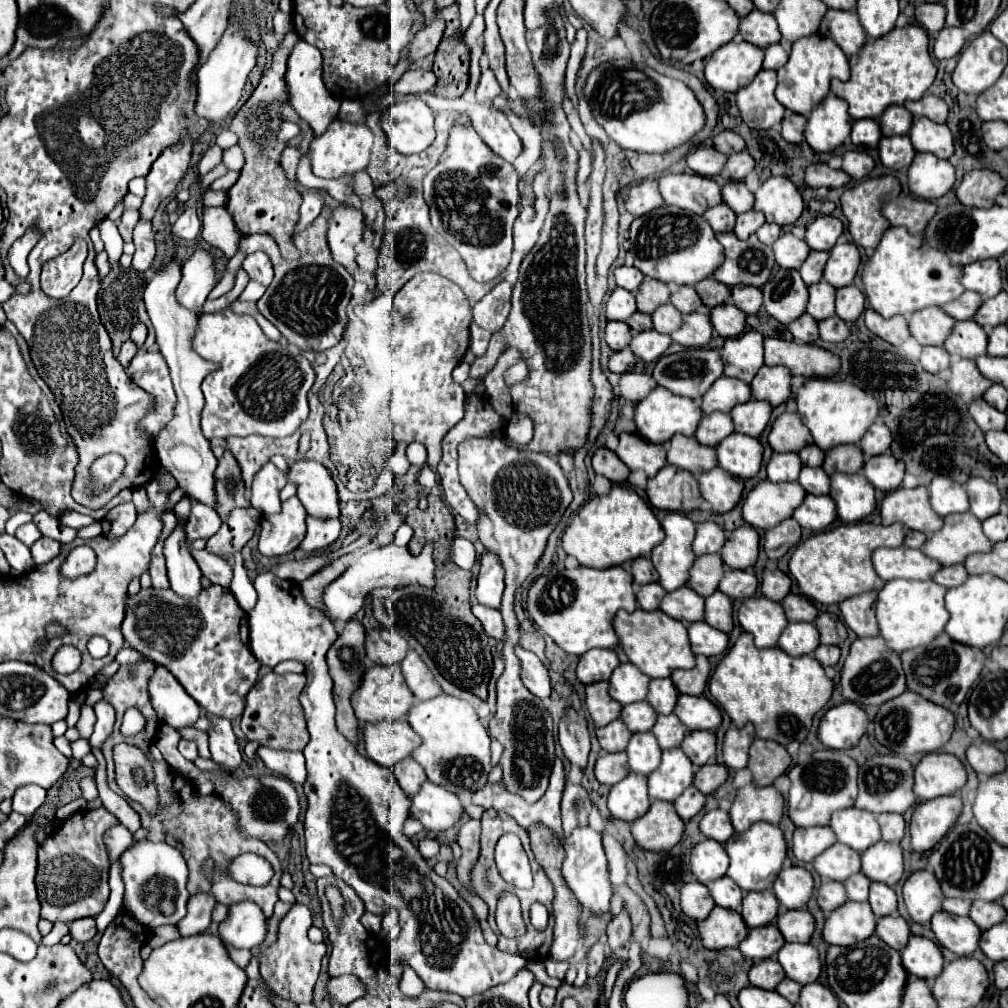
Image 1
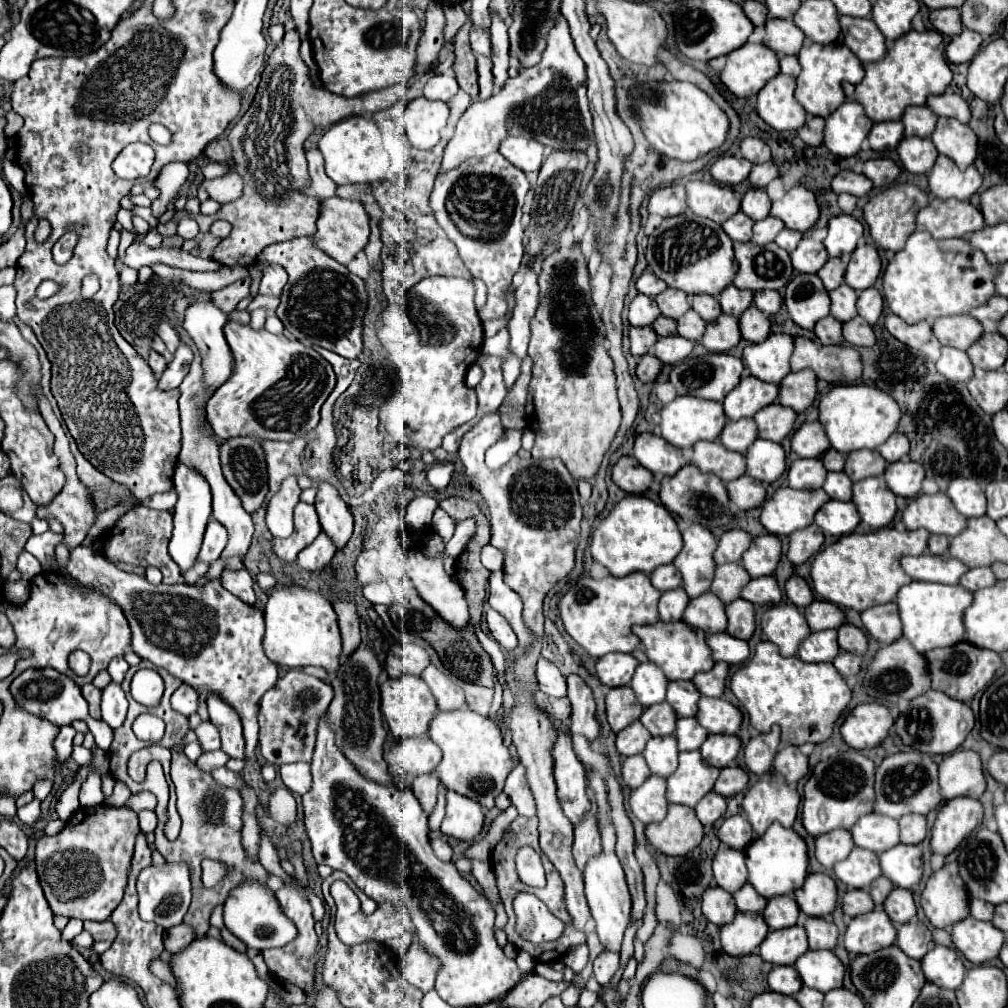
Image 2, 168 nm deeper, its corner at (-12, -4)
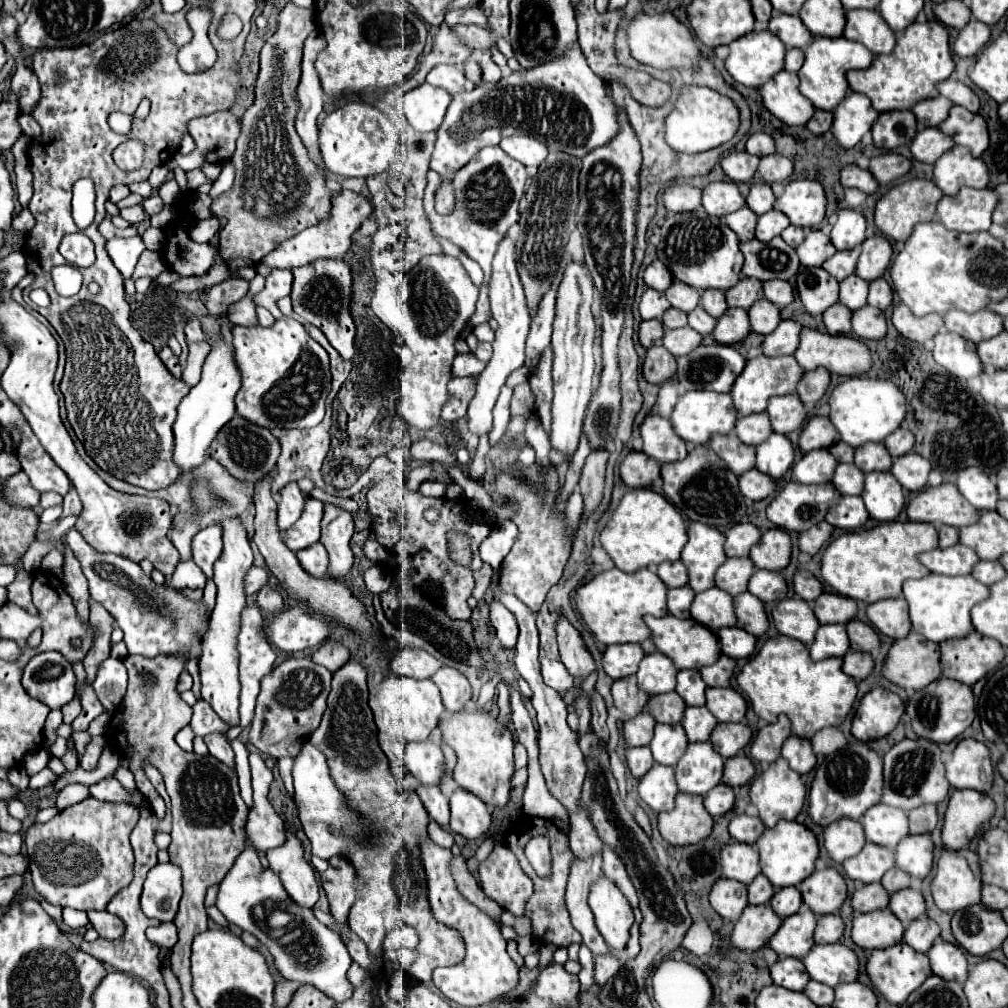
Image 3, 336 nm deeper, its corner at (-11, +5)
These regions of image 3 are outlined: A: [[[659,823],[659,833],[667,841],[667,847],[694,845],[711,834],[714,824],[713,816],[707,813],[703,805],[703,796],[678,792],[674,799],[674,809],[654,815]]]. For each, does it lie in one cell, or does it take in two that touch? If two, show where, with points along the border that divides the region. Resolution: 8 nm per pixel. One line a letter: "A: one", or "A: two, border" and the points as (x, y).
A: one

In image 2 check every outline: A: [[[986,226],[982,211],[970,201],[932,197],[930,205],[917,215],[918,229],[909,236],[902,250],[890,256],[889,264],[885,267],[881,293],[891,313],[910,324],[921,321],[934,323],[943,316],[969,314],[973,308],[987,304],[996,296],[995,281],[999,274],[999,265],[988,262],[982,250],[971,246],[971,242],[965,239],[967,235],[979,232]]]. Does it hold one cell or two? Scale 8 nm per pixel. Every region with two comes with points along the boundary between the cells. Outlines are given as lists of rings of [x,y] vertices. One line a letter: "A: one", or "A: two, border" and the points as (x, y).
A: two, border (918, 228), (925, 229), (937, 239), (964, 237)

